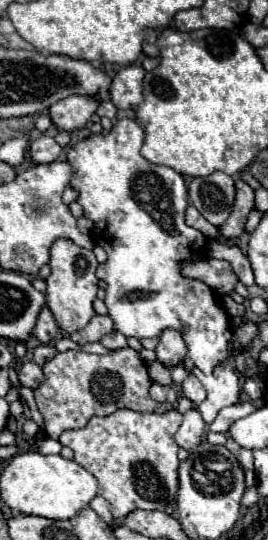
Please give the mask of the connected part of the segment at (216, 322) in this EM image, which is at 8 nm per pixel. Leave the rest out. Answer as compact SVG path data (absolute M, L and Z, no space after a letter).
M120 119L108 133L90 135L72 145L68 151L68 163L74 169L70 187L78 193L76 201L82 205L84 217L94 223L90 235L94 245L108 253L108 259L96 271L102 281L108 281L104 303L108 307L108 315L114 319L116 331L126 337L142 339L160 337L164 329L180 331L192 363L200 371L210 373L228 355L228 341L232 337L230 319L216 293L204 281L182 275L184 265L208 259L206 237L184 221L184 211L188 207L188 187L184 177L170 167L146 161L140 155L142 141L144 131L134 119Z

